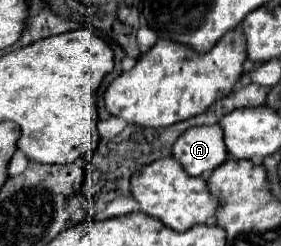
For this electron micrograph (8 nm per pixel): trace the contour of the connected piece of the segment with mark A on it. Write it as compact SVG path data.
M218 125L192 127L172 145L172 157L190 177L204 177L228 159Z

